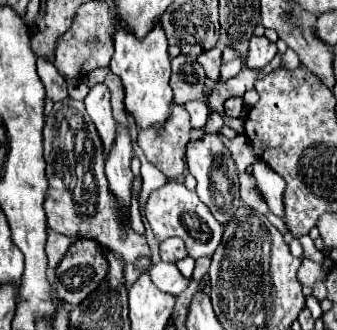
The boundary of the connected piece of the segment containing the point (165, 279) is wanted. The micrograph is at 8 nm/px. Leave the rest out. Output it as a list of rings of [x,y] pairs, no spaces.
[[[157,262],[151,266],[149,270],[149,276],[153,280],[153,284],[167,292],[167,294],[173,294],[173,296],[179,296],[191,282],[191,278],[185,278],[175,264],[169,264],[169,262]]]

